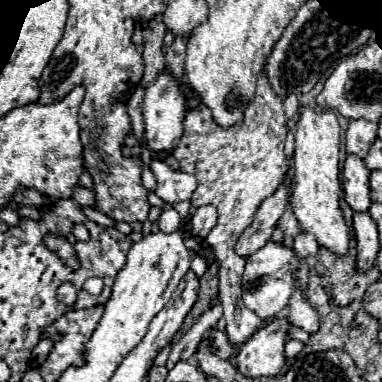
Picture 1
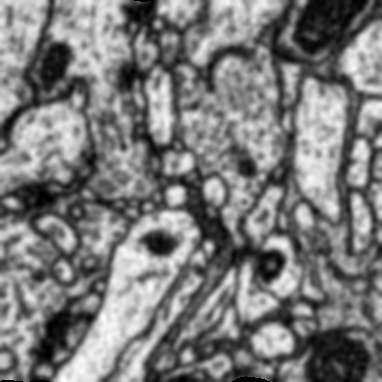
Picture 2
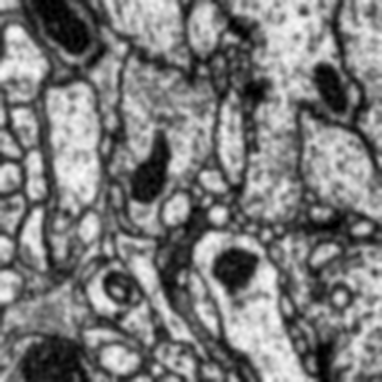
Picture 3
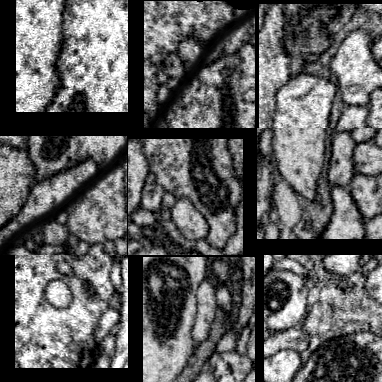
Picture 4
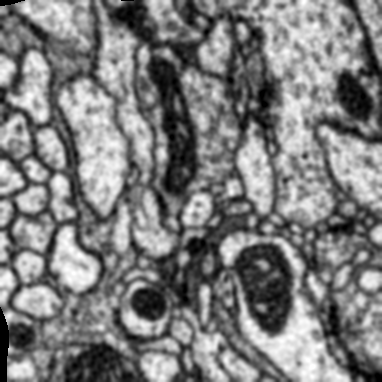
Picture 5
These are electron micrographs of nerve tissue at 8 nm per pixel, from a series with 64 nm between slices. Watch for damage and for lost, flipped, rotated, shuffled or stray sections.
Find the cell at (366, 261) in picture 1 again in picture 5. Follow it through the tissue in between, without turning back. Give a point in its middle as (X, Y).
(77, 269)

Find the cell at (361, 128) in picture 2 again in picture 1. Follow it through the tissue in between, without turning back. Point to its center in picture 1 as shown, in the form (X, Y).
(360, 134)

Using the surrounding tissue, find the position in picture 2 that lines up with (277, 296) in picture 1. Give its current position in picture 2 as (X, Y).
(290, 276)

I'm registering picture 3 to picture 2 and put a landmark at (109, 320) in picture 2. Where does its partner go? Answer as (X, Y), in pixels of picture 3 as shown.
(272, 336)

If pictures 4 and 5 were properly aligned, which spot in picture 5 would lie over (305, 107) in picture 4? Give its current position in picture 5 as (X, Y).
(88, 118)

